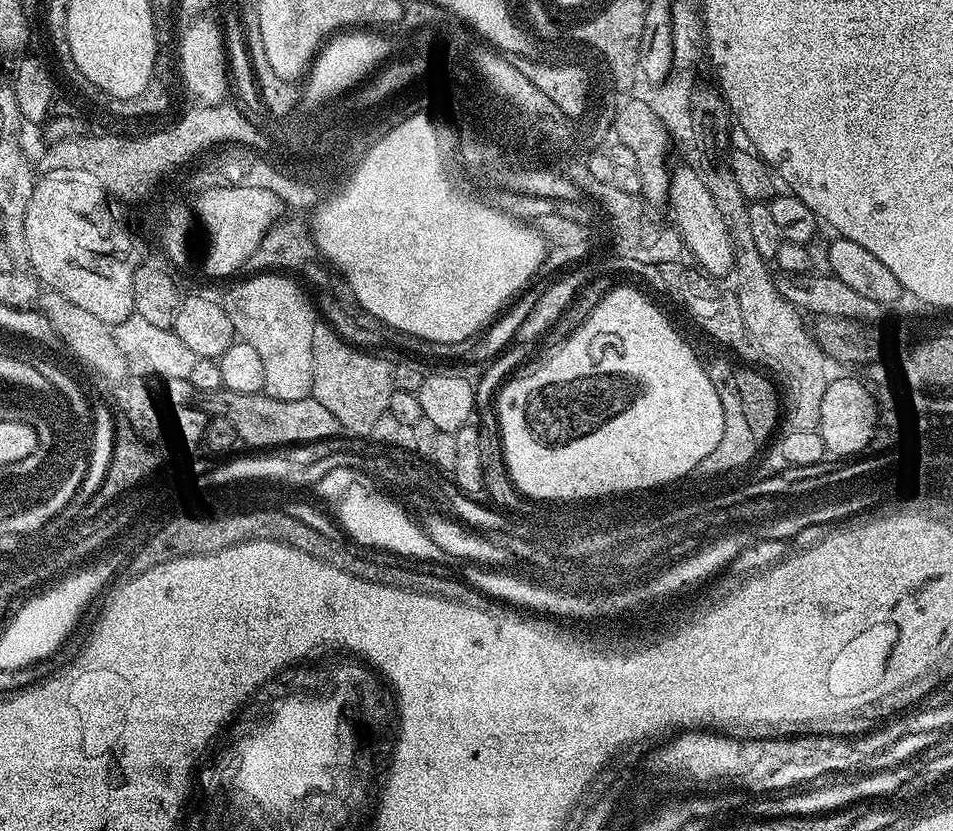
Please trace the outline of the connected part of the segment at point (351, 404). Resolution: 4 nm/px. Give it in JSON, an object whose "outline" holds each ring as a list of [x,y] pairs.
{"outline":[[[320,322],[312,328],[316,346],[315,386],[312,396],[338,418],[341,429],[346,433],[364,436],[380,418],[388,412],[388,403],[394,387],[393,365],[380,356],[367,356],[367,351],[349,344],[327,323]]]}

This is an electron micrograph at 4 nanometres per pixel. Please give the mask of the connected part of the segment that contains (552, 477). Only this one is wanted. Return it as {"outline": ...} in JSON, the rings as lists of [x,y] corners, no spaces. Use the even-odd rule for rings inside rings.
{"outline":[[[612,287],[598,302],[598,306],[594,306],[594,310],[585,318],[583,324],[553,352],[556,353],[546,357],[537,368],[530,369],[525,376],[516,374],[506,379],[495,397],[496,416],[500,425],[499,447],[503,449],[508,476],[521,497],[529,496],[532,500],[548,502],[553,497],[592,496],[592,492],[609,492],[611,488],[636,488],[636,484],[669,481],[670,478],[688,472],[693,464],[706,458],[706,454],[710,454],[710,450],[714,450],[714,446],[722,442],[722,402],[718,398],[714,382],[710,382],[707,376],[705,365],[696,357],[695,350],[680,337],[679,330],[660,313],[659,306],[651,304],[638,289]]]}

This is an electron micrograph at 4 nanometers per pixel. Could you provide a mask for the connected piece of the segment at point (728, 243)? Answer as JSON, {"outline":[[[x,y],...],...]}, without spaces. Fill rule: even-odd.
{"outline":[[[688,167],[676,175],[675,183],[670,186],[672,202],[672,217],[675,227],[679,229],[685,249],[696,258],[695,263],[707,275],[713,278],[724,278],[733,271],[734,257],[732,254],[732,239],[726,226],[726,218],[714,206],[714,198],[704,184],[704,177],[695,167]]]}

